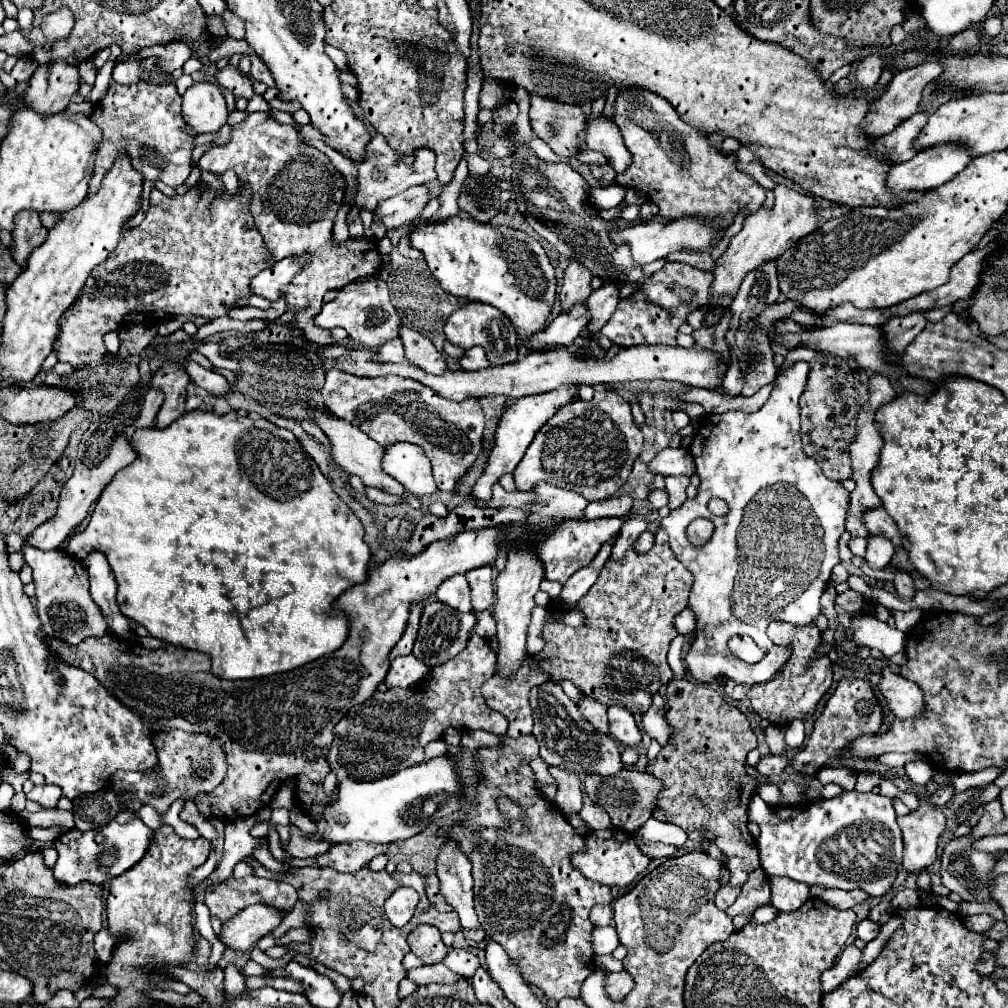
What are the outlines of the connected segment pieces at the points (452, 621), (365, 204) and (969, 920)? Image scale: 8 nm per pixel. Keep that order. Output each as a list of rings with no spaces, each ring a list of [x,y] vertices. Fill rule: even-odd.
[[[431,600],[429,604],[425,604],[423,614],[421,614],[421,624],[419,624],[417,640],[413,646],[413,656],[423,660],[427,666],[435,666],[445,660],[451,660],[451,656],[457,656],[465,648],[465,644],[469,642],[475,622],[477,622],[475,612],[467,612],[467,614],[453,612],[453,608],[449,608],[449,604],[441,604],[439,600]]]
[[[375,134],[373,140],[367,146],[367,158],[363,162],[357,164],[359,168],[359,188],[357,188],[357,198],[355,204],[349,206],[347,212],[347,224],[359,218],[361,210],[369,210],[373,212],[377,208],[377,204],[381,204],[381,200],[387,200],[395,194],[405,192],[411,186],[417,184],[427,184],[431,180],[437,178],[435,172],[435,156],[431,148],[417,148],[417,152],[413,152],[413,162],[405,162],[405,156],[401,156],[401,152],[393,152],[393,148],[389,148],[389,144],[385,142],[385,138],[381,134]]]
[[[987,914],[973,915],[965,918],[965,926],[975,932],[984,932],[991,928],[995,919]]]

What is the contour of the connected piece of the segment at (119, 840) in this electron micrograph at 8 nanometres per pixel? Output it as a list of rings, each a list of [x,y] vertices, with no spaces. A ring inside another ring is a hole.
[[[137,818],[129,820],[123,826],[117,822],[109,822],[101,828],[101,834],[105,836],[105,848],[109,848],[111,844],[119,848],[119,860],[109,866],[109,880],[135,866],[147,852],[149,842],[153,838],[153,830]]]

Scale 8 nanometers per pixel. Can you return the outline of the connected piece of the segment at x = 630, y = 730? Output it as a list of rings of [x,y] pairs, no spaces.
[[[609,706],[609,734],[623,746],[637,746],[641,742],[641,730],[633,714],[621,706]]]

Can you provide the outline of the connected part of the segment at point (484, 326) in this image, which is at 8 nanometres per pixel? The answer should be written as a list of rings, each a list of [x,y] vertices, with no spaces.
[[[467,302],[461,308],[457,308],[445,322],[443,332],[447,336],[447,340],[455,346],[461,346],[465,350],[473,348],[473,346],[483,346],[487,352],[487,358],[491,362],[491,366],[501,366],[501,364],[509,364],[517,360],[517,332],[511,324],[511,320],[497,310],[491,304],[483,304],[483,302]]]

